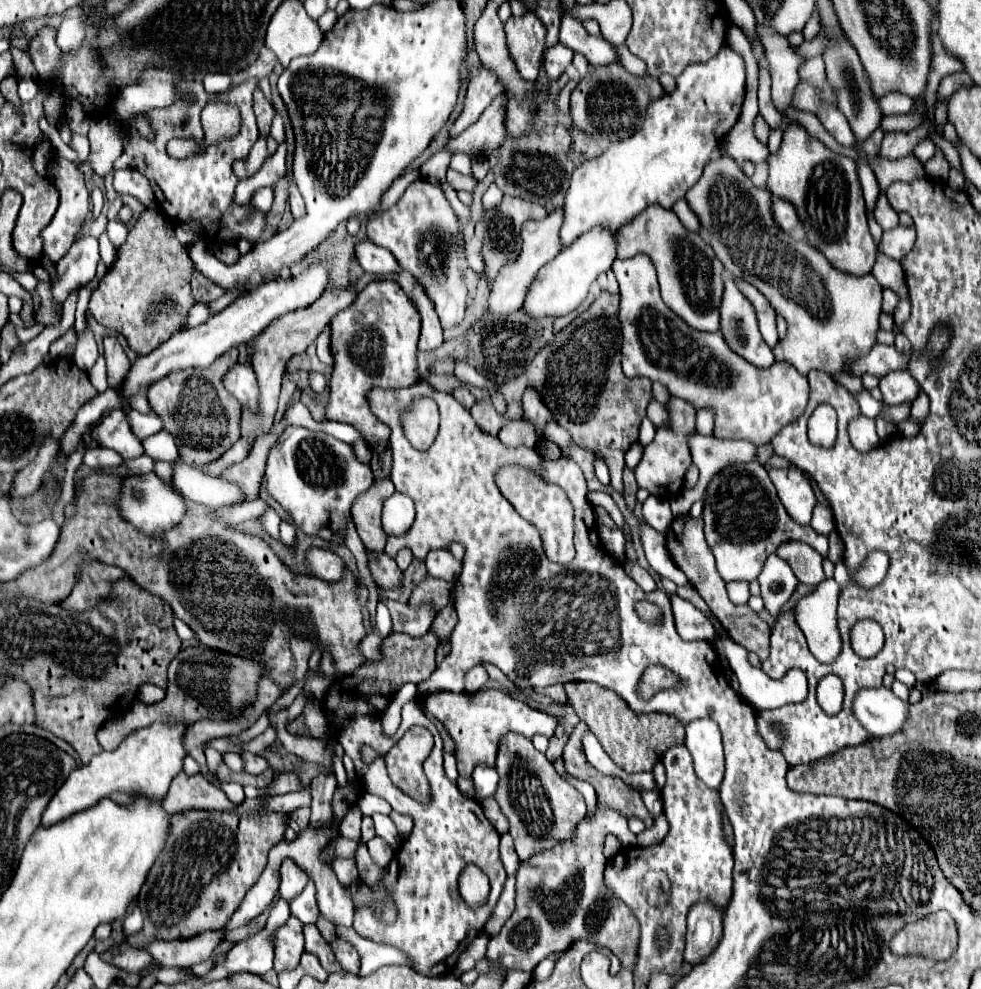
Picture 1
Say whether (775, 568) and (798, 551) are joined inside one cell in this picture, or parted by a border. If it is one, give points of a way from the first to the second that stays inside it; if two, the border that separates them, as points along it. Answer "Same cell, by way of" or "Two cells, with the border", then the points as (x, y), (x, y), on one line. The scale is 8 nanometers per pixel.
Two cells, with the border (776, 553), (783, 561), (787, 562), (787, 565), (790, 565), (799, 583)

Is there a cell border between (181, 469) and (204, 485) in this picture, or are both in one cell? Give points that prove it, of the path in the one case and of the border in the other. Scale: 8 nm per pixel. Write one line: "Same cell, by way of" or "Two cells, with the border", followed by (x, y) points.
Same cell, by way of (193, 481)

